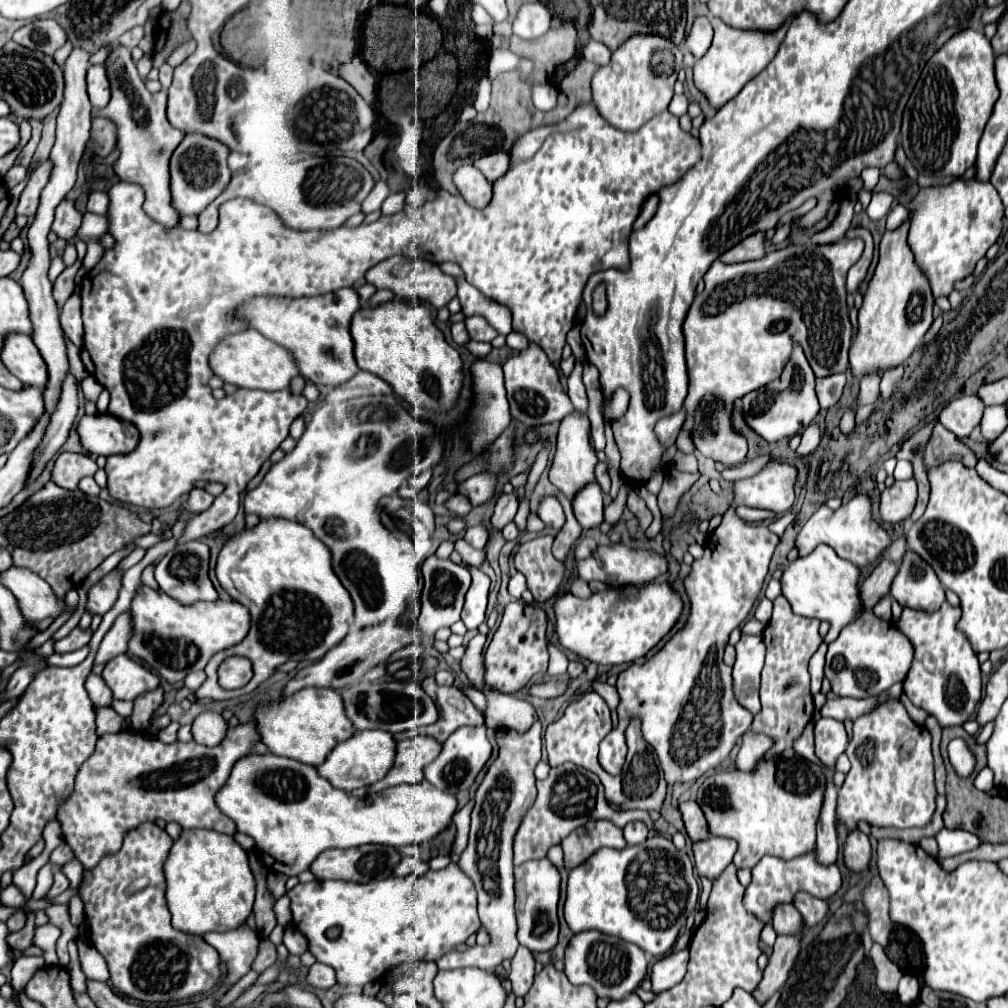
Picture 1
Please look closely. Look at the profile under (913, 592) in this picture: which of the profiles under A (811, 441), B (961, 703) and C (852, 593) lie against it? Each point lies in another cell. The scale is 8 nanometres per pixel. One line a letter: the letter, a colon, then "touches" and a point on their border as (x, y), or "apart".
A: apart
B: touches (923, 609)
C: apart

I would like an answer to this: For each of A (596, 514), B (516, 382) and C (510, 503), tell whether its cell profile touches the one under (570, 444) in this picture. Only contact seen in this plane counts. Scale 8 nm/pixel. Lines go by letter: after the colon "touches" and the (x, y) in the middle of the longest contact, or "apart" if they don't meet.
A: touches (581, 488)
B: touches (565, 414)
C: apart

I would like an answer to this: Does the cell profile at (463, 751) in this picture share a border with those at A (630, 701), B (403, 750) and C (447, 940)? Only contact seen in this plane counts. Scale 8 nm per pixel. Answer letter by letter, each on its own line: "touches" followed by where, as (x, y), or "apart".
A: apart
B: touches (432, 761)
C: apart

